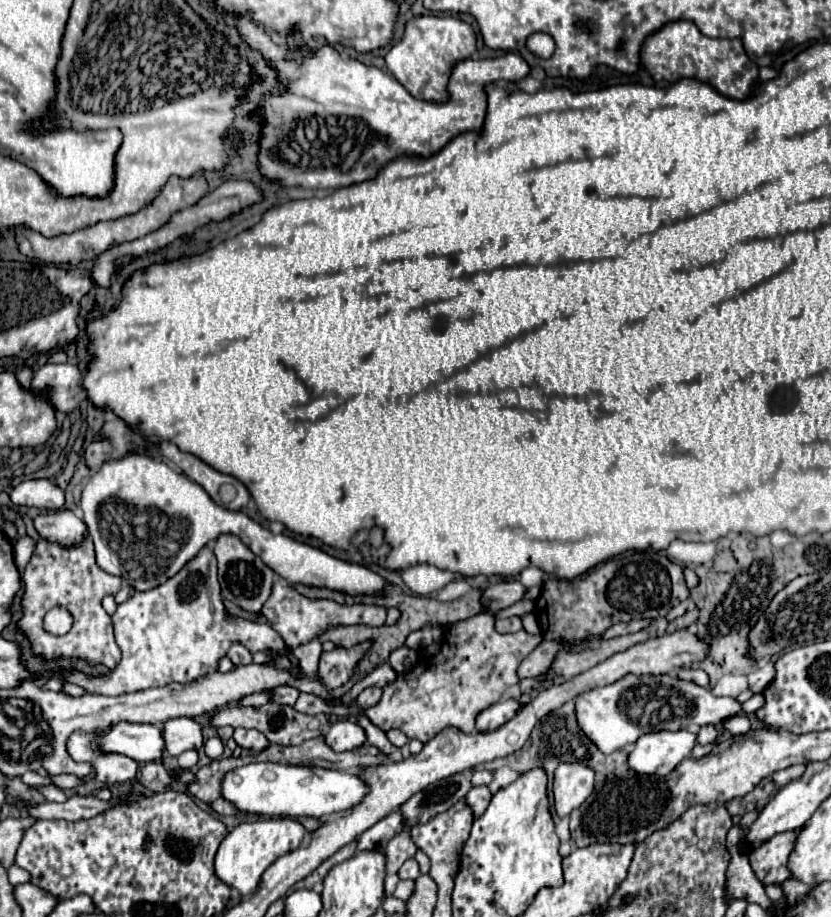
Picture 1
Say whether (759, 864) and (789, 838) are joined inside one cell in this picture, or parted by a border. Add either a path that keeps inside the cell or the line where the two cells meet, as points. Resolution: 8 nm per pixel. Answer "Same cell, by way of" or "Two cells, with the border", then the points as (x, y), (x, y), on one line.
Same cell, by way of (767, 861), (773, 844)

